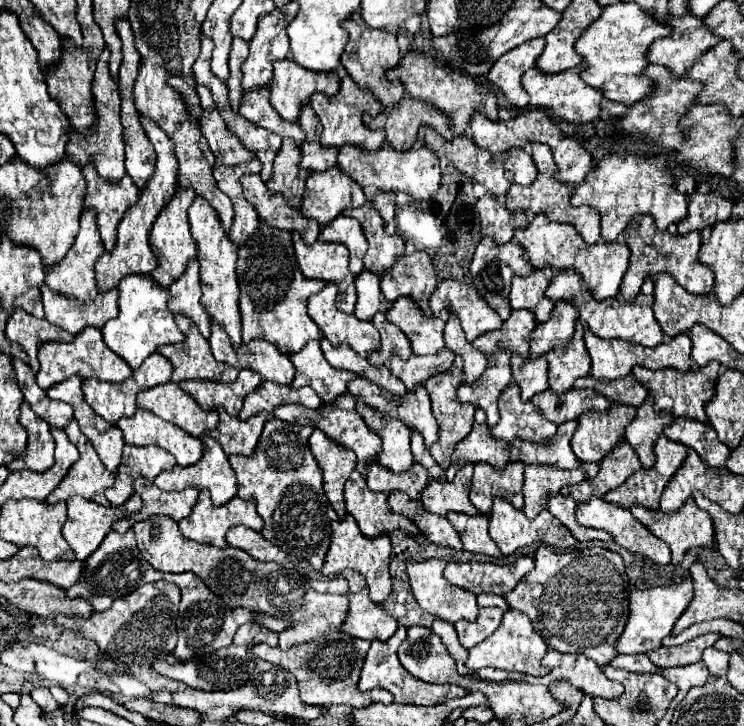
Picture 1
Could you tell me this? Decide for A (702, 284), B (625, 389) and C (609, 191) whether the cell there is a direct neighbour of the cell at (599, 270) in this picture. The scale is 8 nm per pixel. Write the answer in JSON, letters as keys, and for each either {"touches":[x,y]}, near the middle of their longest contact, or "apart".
{"A":{"touches":[627,266]},"B":"apart","C":{"touches":[607,241]}}

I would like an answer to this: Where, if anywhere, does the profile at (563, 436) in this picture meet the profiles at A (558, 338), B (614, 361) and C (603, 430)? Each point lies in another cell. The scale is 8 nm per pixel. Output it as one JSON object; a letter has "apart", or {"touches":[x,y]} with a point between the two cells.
{"A":"apart","B":"apart","C":{"touches":[570,443]}}

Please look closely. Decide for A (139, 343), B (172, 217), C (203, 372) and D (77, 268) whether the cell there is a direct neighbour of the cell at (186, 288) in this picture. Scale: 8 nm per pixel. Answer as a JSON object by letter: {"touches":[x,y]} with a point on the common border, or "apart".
{"A":{"touches":[167,302]},"B":{"touches":[183,271]},"C":{"touches":[195,323]},"D":"apart"}

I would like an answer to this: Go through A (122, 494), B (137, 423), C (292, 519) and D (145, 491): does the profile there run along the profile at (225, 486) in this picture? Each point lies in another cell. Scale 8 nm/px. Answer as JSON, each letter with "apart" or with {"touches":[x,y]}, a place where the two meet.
{"A":{"touches":[162,471]},"B":{"touches":[197,460]},"C":{"touches":[234,474]},"D":{"touches":[173,490]}}

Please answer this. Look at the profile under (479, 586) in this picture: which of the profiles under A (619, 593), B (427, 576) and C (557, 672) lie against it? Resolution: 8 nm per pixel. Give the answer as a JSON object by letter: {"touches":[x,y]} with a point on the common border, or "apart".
{"A":{"touches":[522,577]},"B":{"touches":[453,584]},"C":"apart"}

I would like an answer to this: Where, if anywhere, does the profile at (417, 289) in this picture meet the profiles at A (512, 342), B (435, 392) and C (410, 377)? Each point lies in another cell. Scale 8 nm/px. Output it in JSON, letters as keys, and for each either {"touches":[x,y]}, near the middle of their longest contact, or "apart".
{"A":"apart","B":"apart","C":"apart"}

